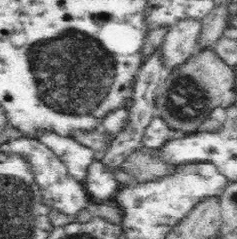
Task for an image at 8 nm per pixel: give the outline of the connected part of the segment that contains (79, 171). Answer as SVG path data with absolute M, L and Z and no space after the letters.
M49 133L38 137L38 139L47 145L54 153L67 165L68 171L79 182L88 175L90 166L98 162L102 153L92 150L86 145L82 145L74 138L60 137L54 133Z

